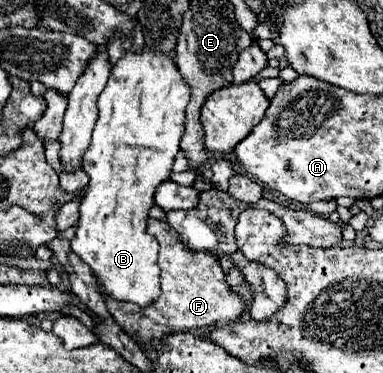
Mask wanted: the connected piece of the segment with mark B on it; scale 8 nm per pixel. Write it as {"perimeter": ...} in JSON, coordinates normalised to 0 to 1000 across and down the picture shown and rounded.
{"perimeter":[[[386,129],[366,145],[324,145],[324,155],[292,177],[282,225],[256,263],[261,311],[214,440],[235,488],[209,547],[209,590],[198,627],[183,643],[183,670],[235,713],[266,777],[308,810],[350,810],[386,826],[418,794],[418,713],[407,702],[413,649],[386,627],[386,568],[407,547],[407,504],[449,466],[449,440],[480,365],[491,273],[496,241],[480,231],[480,214],[454,177],[454,155],[428,155],[428,145],[407,145],[407,134]]]}

